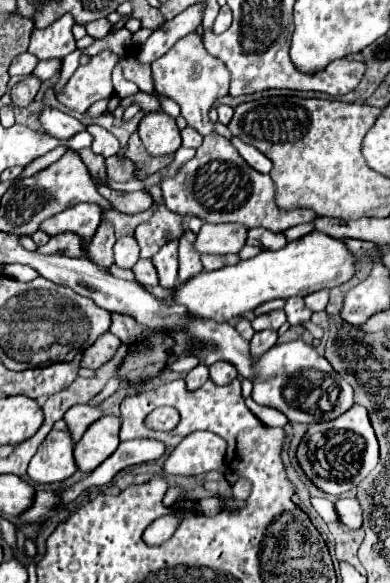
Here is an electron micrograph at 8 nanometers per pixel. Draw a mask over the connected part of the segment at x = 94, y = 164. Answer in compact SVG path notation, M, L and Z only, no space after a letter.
M80 148L80 150L78 150L78 156L88 164L88 170L94 172L98 178L104 178L104 176L106 176L104 158L102 158L102 156L96 156L90 148Z

